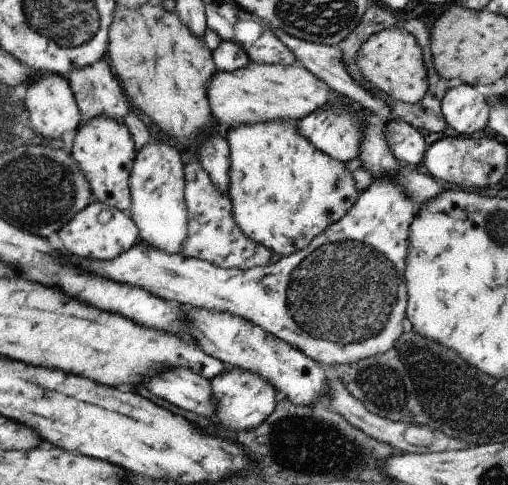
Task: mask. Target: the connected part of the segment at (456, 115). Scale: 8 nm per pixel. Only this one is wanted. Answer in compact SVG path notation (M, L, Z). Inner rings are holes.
M466 84L450 88L441 103L441 112L447 127L468 136L487 126L489 110L487 98L474 86Z

